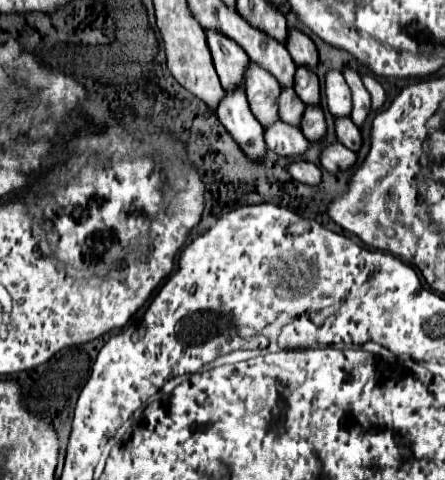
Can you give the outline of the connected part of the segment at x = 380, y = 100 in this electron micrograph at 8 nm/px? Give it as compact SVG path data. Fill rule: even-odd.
M361 76L361 78L363 78L365 88L367 88L369 94L371 94L373 110L379 110L379 108L385 104L385 90L383 90L383 86L381 86L373 76Z

